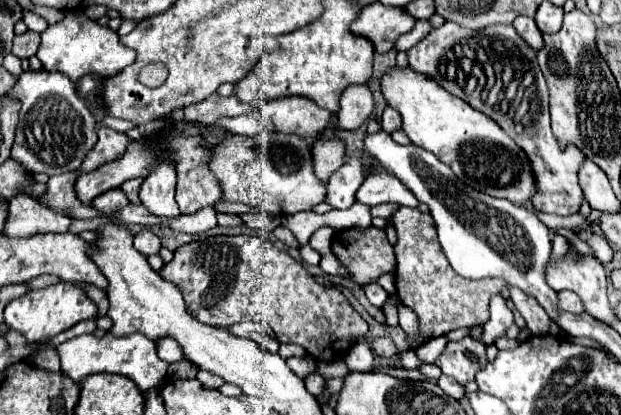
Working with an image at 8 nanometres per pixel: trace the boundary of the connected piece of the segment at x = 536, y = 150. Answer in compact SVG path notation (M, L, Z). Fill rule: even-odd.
M446 22L440 28L430 30L426 38L422 38L416 46L408 50L408 62L412 70L418 70L420 74L434 78L444 90L448 90L450 94L468 102L472 108L490 116L526 152L536 182L536 192L530 198L530 202L538 212L568 216L580 210L584 202L584 194L578 184L578 170L584 164L586 156L576 146L560 148L558 142L554 140L550 130L550 114L548 114L548 88L538 68L536 52L518 36L518 32L512 26L488 26L484 30L464 30L462 26L454 26L452 22Z

